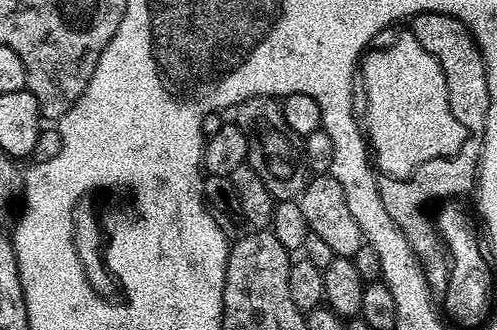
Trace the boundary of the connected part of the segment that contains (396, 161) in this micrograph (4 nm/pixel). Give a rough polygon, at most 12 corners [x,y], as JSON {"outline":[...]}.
{"outline":[[410,30],[365,53],[377,169],[457,156],[439,57]]}

